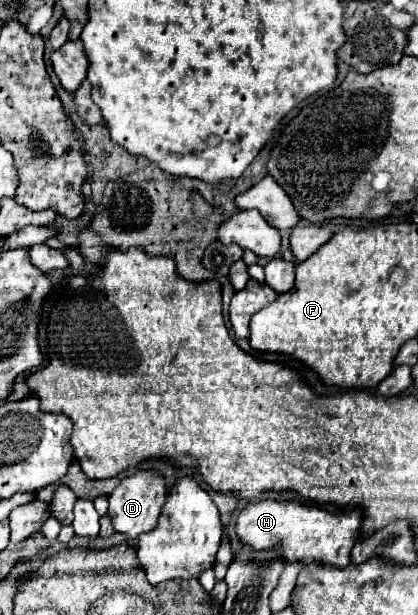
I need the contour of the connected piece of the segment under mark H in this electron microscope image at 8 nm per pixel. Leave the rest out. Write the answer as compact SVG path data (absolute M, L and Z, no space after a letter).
M248 502L236 518L236 536L252 550L280 550L280 558L288 564L330 564L346 568L350 564L350 550L358 540L362 512L358 508L342 512L326 512L320 508L302 506L296 502Z

